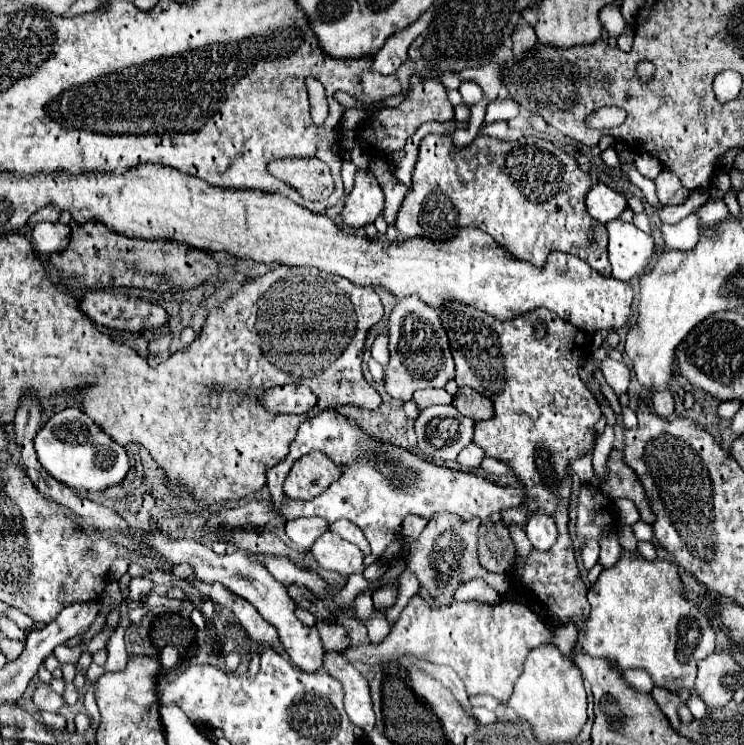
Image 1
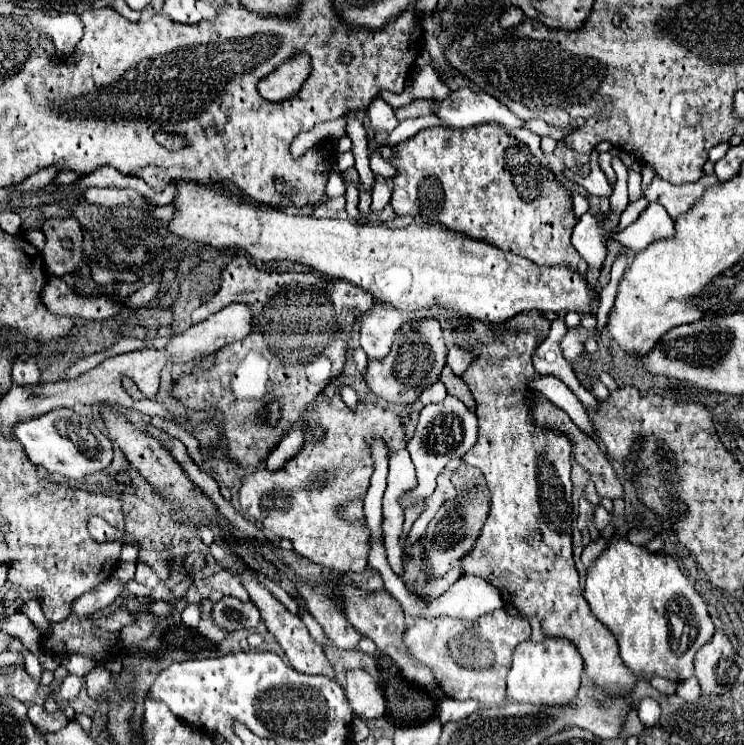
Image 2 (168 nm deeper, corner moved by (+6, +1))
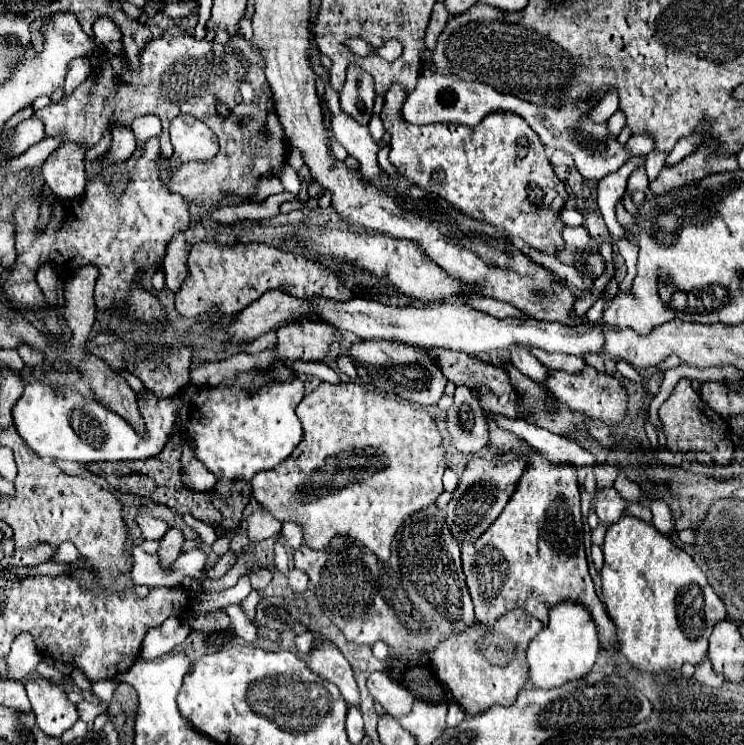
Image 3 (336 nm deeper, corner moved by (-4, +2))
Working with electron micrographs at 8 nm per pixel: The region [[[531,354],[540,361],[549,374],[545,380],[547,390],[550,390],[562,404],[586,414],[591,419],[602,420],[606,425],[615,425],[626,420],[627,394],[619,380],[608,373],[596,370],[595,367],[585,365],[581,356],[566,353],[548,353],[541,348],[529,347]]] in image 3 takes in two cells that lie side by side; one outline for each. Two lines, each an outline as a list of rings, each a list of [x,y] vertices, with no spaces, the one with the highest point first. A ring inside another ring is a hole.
[[[529,347],[531,354],[540,361],[546,369],[561,369],[569,373],[580,372],[584,369],[585,362],[581,356],[566,353],[548,353],[541,348]]]
[[[585,365],[584,369],[576,373],[569,373],[561,369],[549,369],[545,380],[547,390],[550,390],[562,404],[567,404],[567,407],[580,411],[591,419],[602,420],[609,426],[626,420],[627,394],[621,383],[622,380],[589,365]]]

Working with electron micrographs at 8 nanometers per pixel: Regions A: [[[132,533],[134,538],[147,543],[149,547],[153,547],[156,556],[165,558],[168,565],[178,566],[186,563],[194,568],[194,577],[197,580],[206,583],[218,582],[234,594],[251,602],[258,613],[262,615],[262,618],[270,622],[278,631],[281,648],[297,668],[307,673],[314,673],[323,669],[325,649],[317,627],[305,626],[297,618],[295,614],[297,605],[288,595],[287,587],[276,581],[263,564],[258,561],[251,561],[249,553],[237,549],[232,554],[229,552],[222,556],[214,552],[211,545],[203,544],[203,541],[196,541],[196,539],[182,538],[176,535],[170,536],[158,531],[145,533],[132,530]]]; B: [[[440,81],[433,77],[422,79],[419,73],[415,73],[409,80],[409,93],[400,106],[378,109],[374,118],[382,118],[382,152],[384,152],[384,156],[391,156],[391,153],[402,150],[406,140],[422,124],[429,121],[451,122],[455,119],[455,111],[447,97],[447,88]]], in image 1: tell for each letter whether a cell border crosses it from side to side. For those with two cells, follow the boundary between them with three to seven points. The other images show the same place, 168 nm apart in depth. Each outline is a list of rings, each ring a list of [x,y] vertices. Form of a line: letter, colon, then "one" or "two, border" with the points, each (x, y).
A: one
B: one

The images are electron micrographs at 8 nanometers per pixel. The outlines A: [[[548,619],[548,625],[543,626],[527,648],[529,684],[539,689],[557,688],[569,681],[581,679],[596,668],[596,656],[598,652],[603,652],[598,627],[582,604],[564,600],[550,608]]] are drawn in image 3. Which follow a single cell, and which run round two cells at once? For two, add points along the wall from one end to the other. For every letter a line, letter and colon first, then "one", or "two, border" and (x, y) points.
A: one

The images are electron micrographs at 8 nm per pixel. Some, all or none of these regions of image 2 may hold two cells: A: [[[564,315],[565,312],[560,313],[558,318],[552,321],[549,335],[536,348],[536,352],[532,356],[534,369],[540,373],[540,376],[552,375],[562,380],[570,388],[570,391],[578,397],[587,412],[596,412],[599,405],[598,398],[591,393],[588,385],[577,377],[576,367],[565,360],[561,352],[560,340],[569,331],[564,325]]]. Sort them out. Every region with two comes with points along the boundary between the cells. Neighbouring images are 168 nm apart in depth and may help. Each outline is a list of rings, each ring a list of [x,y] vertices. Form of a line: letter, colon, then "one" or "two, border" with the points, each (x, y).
A: one

